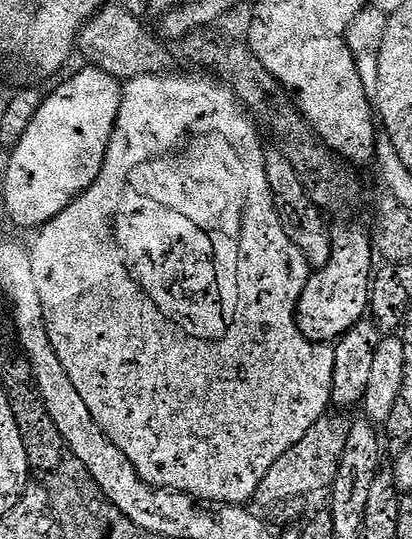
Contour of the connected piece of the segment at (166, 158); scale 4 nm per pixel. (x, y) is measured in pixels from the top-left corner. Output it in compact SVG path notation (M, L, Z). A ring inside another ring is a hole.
M207 75L171 76L134 77L123 85L121 111L117 115L103 170L95 184L90 185L73 204L65 207L65 211L55 217L54 223L38 230L39 238L35 241L35 249L33 245L31 262L39 284L37 295L41 295L43 318L53 351L57 351L61 367L69 371L69 379L73 379L73 387L77 387L80 395L169 393L153 395L153 411L137 411L137 451L125 451L125 455L129 455L129 463L137 467L137 475L141 475L143 482L152 489L188 493L203 503L243 507L254 498L261 479L265 479L265 471L269 471L269 467L273 467L273 463L277 463L289 447L305 439L309 427L313 427L328 412L335 374L335 351L330 344L317 345L305 339L295 322L295 309L309 276L309 266L305 255L301 255L289 235L285 235L279 222L265 173L265 141L256 122L224 82ZM185 133L191 133L191 137L187 137L187 147L183 149L181 141Z

